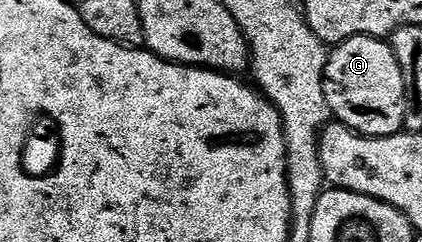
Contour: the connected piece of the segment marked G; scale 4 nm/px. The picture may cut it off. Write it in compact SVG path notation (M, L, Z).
M351 37L349 41L340 42L328 54L324 68L324 90L329 114L339 124L364 137L389 137L404 128L406 87L402 83L402 67L398 67L398 59L387 40L378 37Z

